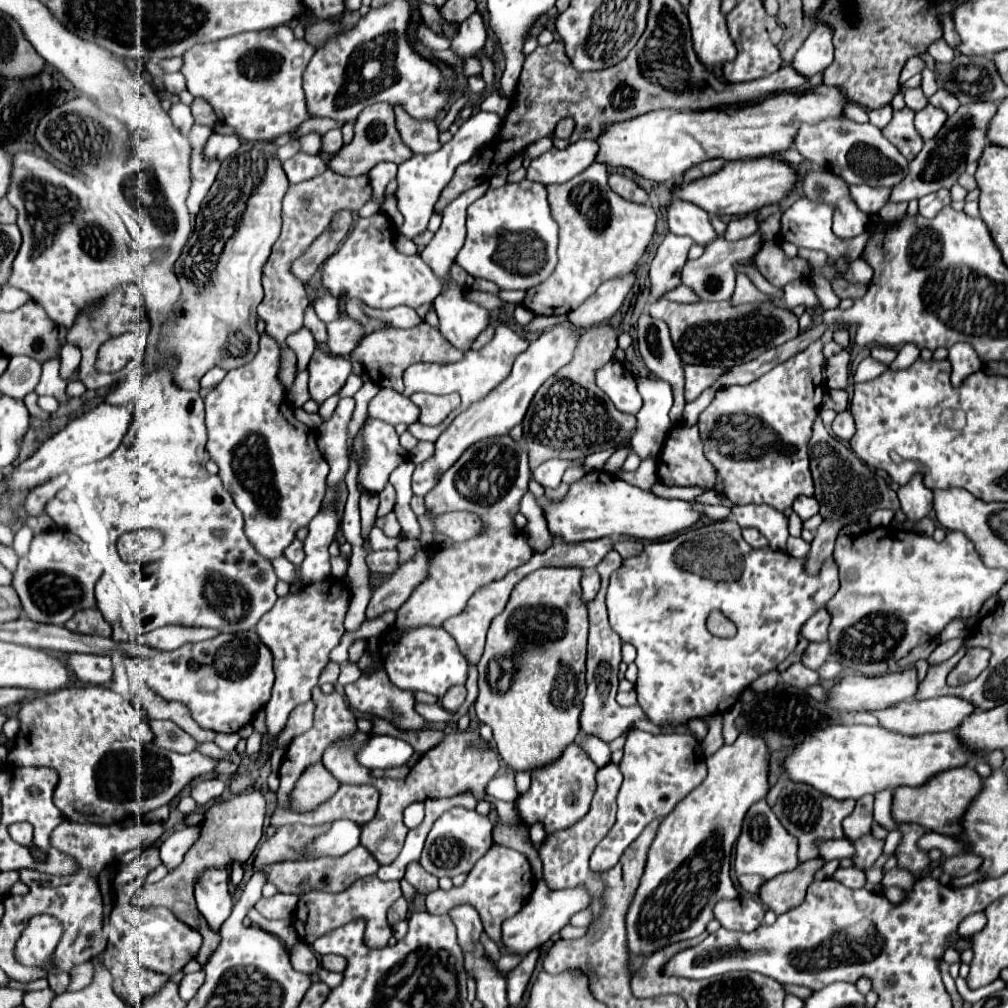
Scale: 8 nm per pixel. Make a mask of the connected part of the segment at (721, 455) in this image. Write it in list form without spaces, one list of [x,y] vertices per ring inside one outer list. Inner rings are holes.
[[[813,342],[809,348],[785,360],[779,364],[779,368],[773,368],[755,382],[717,390],[715,400],[701,412],[697,426],[705,442],[705,456],[711,460],[711,464],[715,464],[721,478],[721,488],[725,488],[725,494],[731,502],[767,504],[779,512],[785,512],[791,508],[797,496],[813,496],[807,444],[811,440],[811,428],[825,394],[823,362],[825,358],[821,354],[821,342]]]

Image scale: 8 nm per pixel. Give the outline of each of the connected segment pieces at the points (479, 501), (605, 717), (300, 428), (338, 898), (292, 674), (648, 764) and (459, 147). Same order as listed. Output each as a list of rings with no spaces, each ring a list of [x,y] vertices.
[[[511,436],[481,440],[471,446],[425,496],[425,508],[435,516],[447,512],[473,512],[483,522],[483,532],[467,542],[455,542],[449,548],[433,548],[427,556],[427,578],[415,586],[409,600],[397,610],[393,642],[399,642],[403,630],[419,626],[443,626],[443,620],[459,616],[467,600],[493,580],[501,580],[507,572],[525,564],[533,556],[527,536],[515,528],[513,516],[519,512],[519,500],[527,492],[531,480],[527,450]]]
[[[611,550],[601,564],[595,568],[601,574],[601,590],[597,592],[595,600],[591,600],[591,604],[587,604],[589,608],[589,646],[587,646],[587,694],[583,700],[583,712],[581,712],[581,732],[589,734],[589,736],[597,736],[603,742],[613,742],[617,736],[621,736],[623,732],[627,732],[635,720],[647,720],[647,714],[643,712],[643,708],[639,708],[639,704],[635,706],[621,706],[617,704],[615,696],[617,696],[617,670],[619,670],[619,662],[621,662],[621,638],[611,630],[609,626],[609,618],[607,618],[607,608],[605,608],[605,592],[607,592],[607,582],[609,576],[621,566],[623,558],[619,556],[619,552]]]
[[[269,332],[261,334],[257,356],[235,370],[229,370],[221,384],[205,396],[205,424],[207,424],[207,452],[211,460],[219,466],[219,478],[225,490],[233,496],[235,504],[245,518],[245,534],[249,542],[263,554],[267,560],[273,560],[283,554],[283,550],[293,542],[295,532],[301,526],[307,526],[311,518],[319,512],[325,496],[325,478],[329,474],[329,464],[317,448],[317,434],[309,426],[301,424],[293,408],[287,404],[285,388],[279,380],[283,348],[273,340]]]
[[[367,876],[361,878],[359,882],[353,882],[347,890],[339,894],[327,894],[327,892],[309,892],[299,896],[299,906],[293,916],[293,926],[299,932],[301,940],[307,944],[313,944],[317,938],[325,936],[327,932],[333,932],[335,928],[355,920],[355,918],[365,918],[367,920],[367,930],[365,930],[365,940],[369,948],[385,948],[389,938],[391,938],[391,926],[387,922],[387,910],[389,906],[401,896],[399,882],[383,882],[377,876]]]
[[[325,578],[303,586],[297,594],[277,598],[275,606],[259,620],[257,634],[267,644],[275,660],[275,686],[267,702],[267,728],[277,734],[285,728],[289,712],[311,698],[313,686],[319,682],[321,672],[331,662],[331,650],[341,642],[343,620],[351,604],[351,592],[339,578]]]
[[[631,730],[625,742],[625,754],[619,762],[623,774],[623,786],[617,796],[617,822],[605,840],[595,848],[589,864],[595,872],[605,872],[613,868],[625,848],[645,830],[647,824],[655,818],[665,818],[679,800],[683,800],[693,788],[697,788],[707,776],[705,756],[689,732],[669,732],[669,734],[649,734],[641,730]]]
[[[477,112],[475,116],[471,116],[469,120],[463,122],[463,126],[453,136],[453,140],[447,142],[441,150],[437,150],[433,154],[413,154],[409,160],[399,164],[397,202],[399,202],[399,212],[405,218],[405,224],[401,226],[401,232],[407,238],[413,240],[415,236],[419,236],[427,230],[429,218],[435,210],[435,202],[439,200],[439,194],[445,188],[445,184],[449,184],[455,168],[459,164],[471,160],[471,156],[475,156],[475,152],[479,152],[479,148],[483,148],[483,144],[487,140],[493,140],[493,136],[499,134],[501,126],[503,126],[503,120],[501,120],[499,114],[495,114],[495,112]]]

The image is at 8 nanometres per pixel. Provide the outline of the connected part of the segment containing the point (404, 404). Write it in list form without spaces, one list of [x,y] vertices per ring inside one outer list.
[[[379,388],[369,404],[369,416],[389,424],[413,424],[419,420],[419,406],[393,388]]]

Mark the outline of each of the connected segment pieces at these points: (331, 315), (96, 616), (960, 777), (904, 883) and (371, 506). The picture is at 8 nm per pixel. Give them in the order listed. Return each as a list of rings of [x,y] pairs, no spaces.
[[[321,288],[317,290],[317,296],[315,296],[315,312],[317,316],[323,320],[323,322],[331,322],[331,320],[339,320],[341,318],[341,310],[339,310],[339,300],[329,296],[329,294],[323,294]]]
[[[85,608],[75,612],[75,616],[65,624],[65,628],[79,634],[111,636],[111,624],[103,618],[103,614],[97,608]]]
[[[953,768],[949,772],[941,772],[939,776],[931,778],[925,786],[909,788],[901,786],[893,794],[893,818],[903,822],[921,824],[925,830],[939,832],[945,836],[959,836],[963,832],[963,812],[971,806],[971,800],[983,790],[983,778],[971,768]]]
[[[895,867],[886,873],[886,882],[881,882],[883,887],[897,886],[905,891],[911,890],[915,877],[905,869]]]
[[[377,493],[361,494],[359,508],[361,517],[361,536],[363,539],[369,539],[369,534],[375,522],[378,506],[379,499]]]

